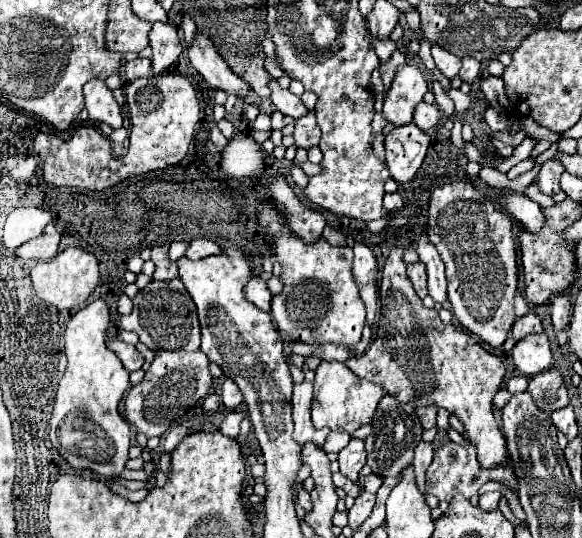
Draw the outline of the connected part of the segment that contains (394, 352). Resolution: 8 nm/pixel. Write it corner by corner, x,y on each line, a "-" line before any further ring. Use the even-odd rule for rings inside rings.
394,246
386,258
380,282
382,318
378,336
372,346
358,358
346,360
346,366
358,376
380,384
388,396
398,402
418,406
442,406
458,416
468,432
470,442
478,450
482,468
496,468
508,460
506,440
492,416
492,396
502,384
506,366
504,358
488,352
468,332
452,324
442,324
438,312
424,308
406,276
402,260
404,246

